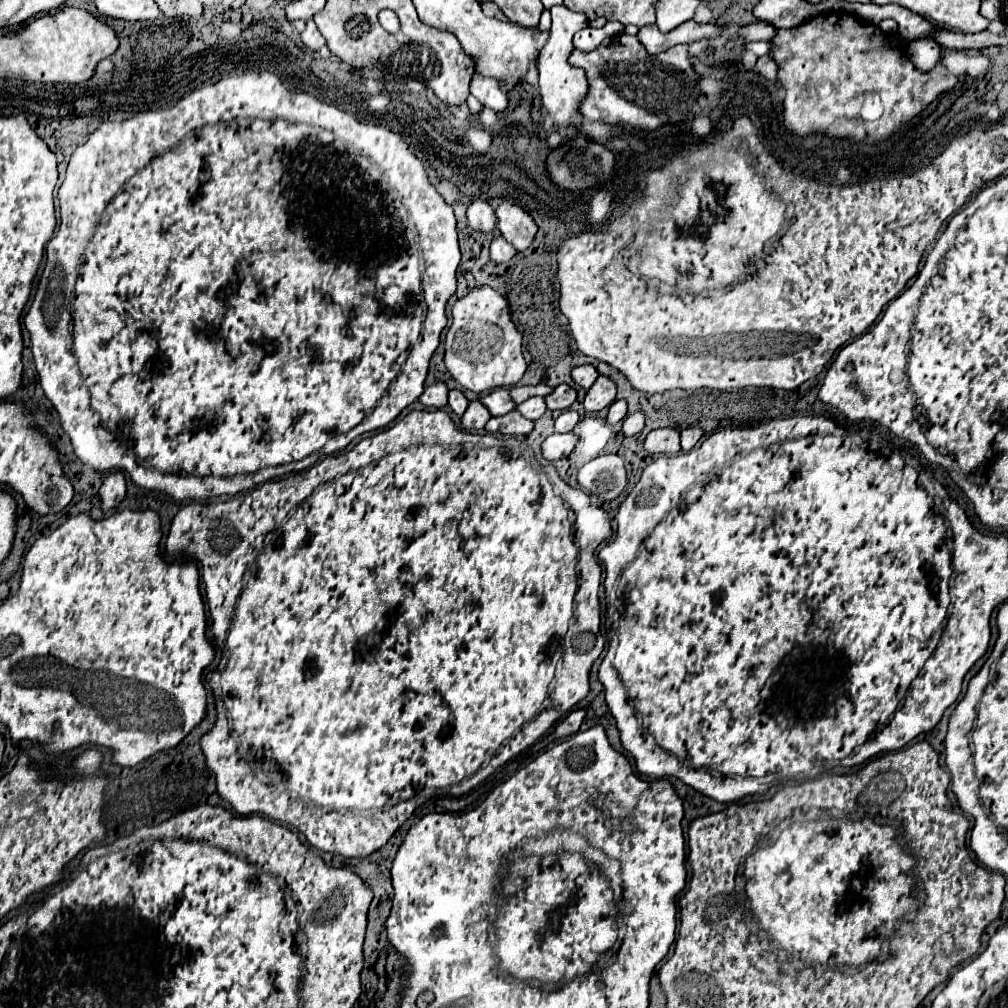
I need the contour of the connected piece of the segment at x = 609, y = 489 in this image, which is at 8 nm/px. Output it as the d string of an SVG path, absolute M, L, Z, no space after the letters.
M603 455L585 463L577 473L579 487L601 501L615 499L627 485L627 473L619 455Z

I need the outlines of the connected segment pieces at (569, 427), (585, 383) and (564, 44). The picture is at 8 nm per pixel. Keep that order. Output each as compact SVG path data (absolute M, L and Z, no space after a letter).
M563 411L557 419L555 419L555 431L557 433L569 433L569 431L573 431L573 427L575 427L575 423L579 421L579 413L577 411Z
M581 365L581 367L575 367L571 371L571 379L583 389L589 389L595 383L597 377L599 377L599 373L597 373L597 369L593 365Z
M563 5L551 7L551 15L553 15L553 25L549 31L549 39L539 53L539 89L541 89L543 107L555 119L555 125L563 129L563 127L575 127L571 123L571 113L577 111L579 103L583 101L583 95L587 95L587 79L583 71L571 67L567 63L567 57L573 51L573 35L589 25L589 17L585 13L569 11Z

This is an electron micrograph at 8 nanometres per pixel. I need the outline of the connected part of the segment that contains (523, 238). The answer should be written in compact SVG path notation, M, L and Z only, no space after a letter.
M503 201L497 207L497 227L507 243L517 247L517 251L525 251L537 233L533 217L509 201Z

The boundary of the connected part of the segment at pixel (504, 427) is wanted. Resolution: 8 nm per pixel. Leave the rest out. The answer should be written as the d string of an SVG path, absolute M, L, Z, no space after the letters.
M509 411L503 417L491 417L485 425L485 431L489 433L501 433L501 435L527 435L533 431L533 421L523 419L519 411Z

